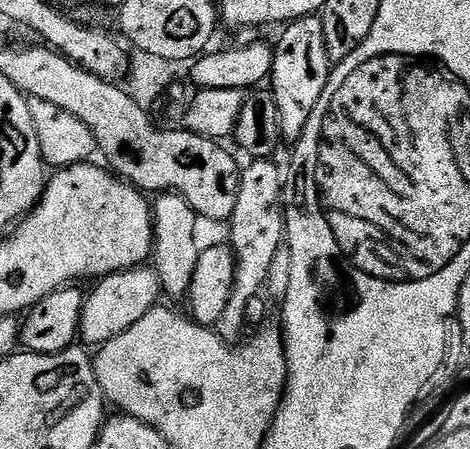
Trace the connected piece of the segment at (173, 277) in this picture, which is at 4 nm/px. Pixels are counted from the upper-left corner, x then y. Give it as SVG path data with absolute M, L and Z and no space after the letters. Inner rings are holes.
M161 193L152 200L153 213L153 253L151 266L157 272L161 290L166 296L188 296L191 289L191 277L195 277L195 265L199 265L202 244L197 244L197 223L199 216L182 195ZM157 199L157 200L156 200Z

